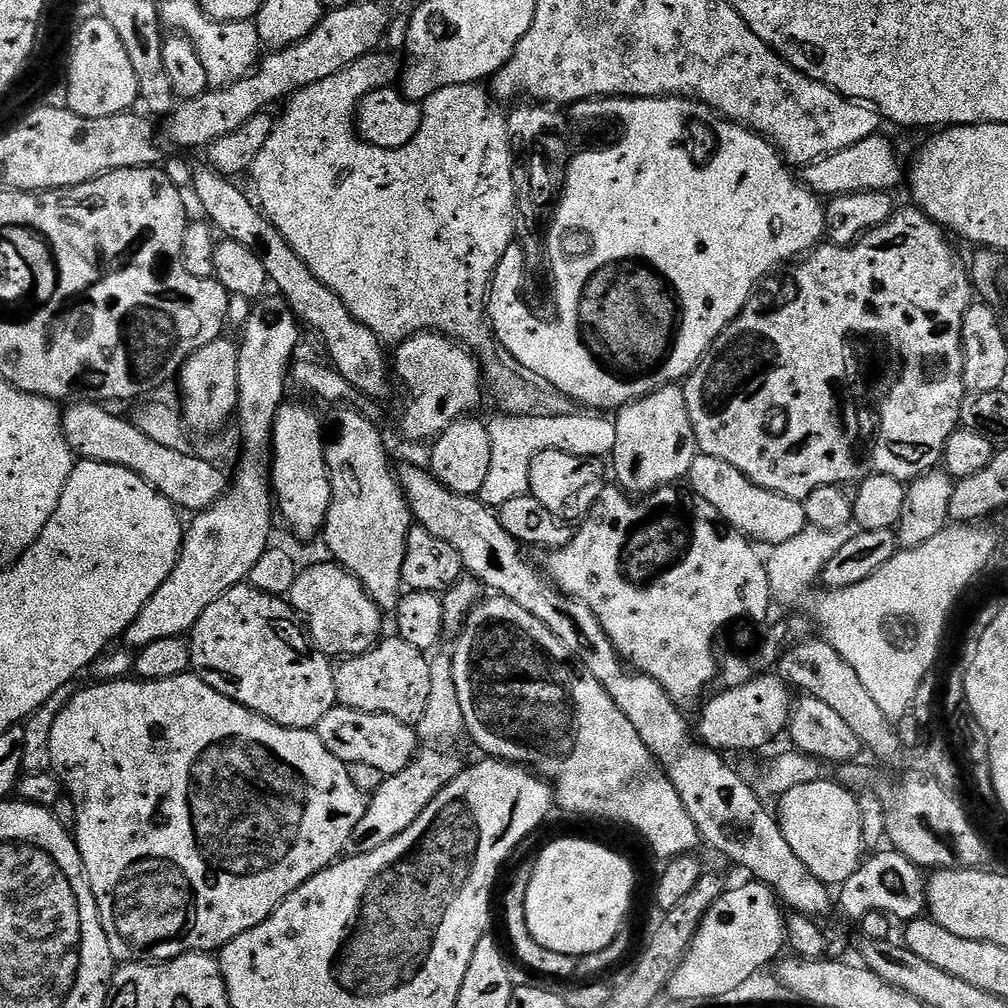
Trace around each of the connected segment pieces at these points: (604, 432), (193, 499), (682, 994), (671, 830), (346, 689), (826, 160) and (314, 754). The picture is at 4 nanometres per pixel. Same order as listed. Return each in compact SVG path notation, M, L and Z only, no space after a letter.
M573 410L570 414L554 418L496 414L493 420L487 421L487 425L490 434L490 470L486 473L486 482L482 485L478 498L487 508L493 510L499 510L503 504L510 502L510 498L525 495L526 485L530 482L530 462L534 462L534 458L542 454L542 450L562 450L566 454L604 460L611 457L614 441L618 439L615 419L611 415L597 414L592 410Z
M72 402L63 409L64 437L80 460L122 466L138 474L151 488L175 504L177 509L185 513L188 511L188 514L205 512L211 504L224 497L230 487L230 480L227 475L224 477L219 463L203 460L198 454L169 450L159 442L154 442L154 438L146 438L146 434L138 430L131 419L124 417L123 420L104 408L107 407L100 402Z
M747 883L729 887L702 918L684 961L668 979L666 992L673 1001L728 998L732 990L748 984L751 976L758 975L781 955L780 951L785 951L786 916L780 913L776 893L762 883Z
M489 595L487 598L481 599L480 603L473 608L472 613L466 617L464 627L460 629L455 640L456 652L451 653L454 666L454 686L458 686L458 699L462 705L466 736L484 751L481 753L485 757L504 760L507 764L518 764L535 772L540 779L548 781L554 793L555 803L559 807L561 804L568 812L577 812L580 816L605 816L608 820L629 824L658 855L664 856L663 858L687 856L695 853L696 847L701 847L702 841L694 826L694 818L690 818L690 814L686 814L686 806L682 806L682 798L678 798L678 790L674 790L674 786L664 775L664 769L656 757L650 754L650 750L646 750L646 742L642 742L642 738L638 738L638 730L634 730L630 718L626 718L626 714L622 714L622 710L618 710L618 706L614 706L614 698L610 698L610 694L606 694L602 682L598 682L598 678L594 678L594 674L590 674L590 670L586 670L583 664L570 654L570 650L566 650L566 646L562 646L562 642L558 638L554 638L554 634L550 634L546 625L538 622L538 618L534 618L534 614L530 614L530 610L522 610L522 606L518 606L518 602L510 602L504 596Z
M399 638L381 639L376 647L361 656L349 656L341 659L335 665L336 698L343 707L386 714L390 718L398 718L398 722L415 726L426 710L426 702L430 698L430 660L425 653L420 652L410 642Z
M877 134L870 138L862 138L862 142L854 142L846 150L838 150L829 156L818 158L813 164L803 165L802 183L809 192L821 198L833 198L859 192L891 193L906 176L906 168L900 165L900 156L896 148L884 137Z
M195 674L171 676L165 680L125 678L93 683L89 687L77 691L58 718L54 718L54 730L50 730L50 762L51 771L78 810L74 839L98 906L102 930L106 930L106 942L110 942L112 957L117 962L159 964L187 952L215 953L238 938L238 934L246 934L246 930L266 922L270 913L290 893L298 890L298 886L341 859L354 826L358 826L362 814L366 814L369 797L354 786L348 765L326 750L315 730L284 728L270 722L265 716L218 694L218 690L206 686Z

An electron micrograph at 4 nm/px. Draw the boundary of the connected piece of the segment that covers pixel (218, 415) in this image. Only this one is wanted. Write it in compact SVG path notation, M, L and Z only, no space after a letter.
M221 338L202 346L181 368L178 385L184 391L182 420L193 433L196 431L198 435L204 436L207 432L216 432L228 419L233 419L238 390L237 351L233 341L231 344L228 338Z

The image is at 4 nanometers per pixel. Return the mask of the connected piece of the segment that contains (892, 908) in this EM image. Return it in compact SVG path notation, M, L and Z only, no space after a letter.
M892 848L875 851L856 868L836 894L838 910L852 922L858 922L866 914L882 912L900 922L919 919L927 907L927 885L923 871L900 852Z

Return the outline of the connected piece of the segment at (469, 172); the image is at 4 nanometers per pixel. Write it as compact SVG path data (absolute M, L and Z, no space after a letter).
M378 50L356 60L351 66L330 78L322 82L314 82L303 88L301 92L294 93L283 105L284 117L275 121L266 146L262 146L258 158L250 169L250 177L252 176L253 182L256 183L255 199L258 201L260 211L280 231L282 238L286 238L286 242L302 258L302 262L306 262L306 266L310 266L312 273L323 284L330 286L330 290L334 290L334 294L338 294L342 302L346 302L350 314L354 314L354 318L362 321L381 342L395 346L403 340L410 339L411 336L418 335L419 332L434 331L472 350L481 348L484 352L497 351L498 344L486 315L488 290L492 287L498 262L502 262L502 254L506 254L506 250L513 247L515 240L512 239L516 236L516 228L518 236L517 169L512 168L514 141L508 135L506 114L501 110L503 107L483 85L463 84L458 87L443 87L421 103L422 126L419 127L415 138L404 148L386 150L373 144L366 144L354 131L354 117L360 102L374 89L395 85L399 81L401 71L402 64L398 56L396 58L384 53L384 50Z

